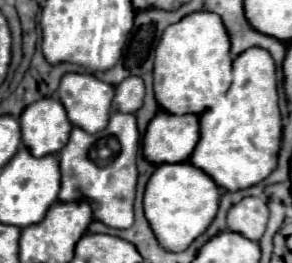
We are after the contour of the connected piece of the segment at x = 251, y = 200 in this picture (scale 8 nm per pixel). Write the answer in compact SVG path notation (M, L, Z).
M245 197L235 203L227 215L227 227L253 241L259 241L269 219L267 203L259 197Z

